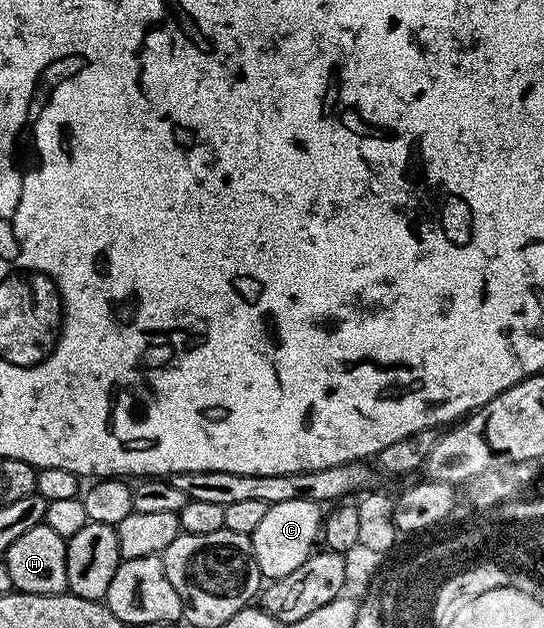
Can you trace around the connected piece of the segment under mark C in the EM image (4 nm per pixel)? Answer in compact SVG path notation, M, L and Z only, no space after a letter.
M283 500L280 504L267 506L260 524L256 524L254 531L249 534L263 579L283 578L288 576L288 572L296 572L296 568L300 568L300 564L304 564L304 560L315 553L323 521L323 507L312 500Z

